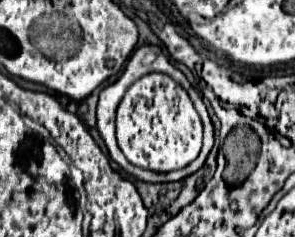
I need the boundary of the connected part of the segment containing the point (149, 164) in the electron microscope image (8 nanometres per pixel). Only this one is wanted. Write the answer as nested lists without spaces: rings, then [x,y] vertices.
[[[147,74],[139,78],[123,96],[117,116],[117,144],[125,158],[139,168],[153,172],[171,172],[191,164],[201,150],[203,124],[187,92],[165,74]]]

